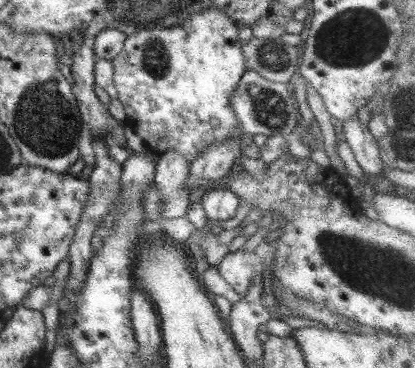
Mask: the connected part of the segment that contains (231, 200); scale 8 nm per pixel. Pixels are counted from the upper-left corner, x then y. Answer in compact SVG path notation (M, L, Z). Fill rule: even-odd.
M212 188L200 197L201 204L207 220L228 220L232 218L238 208L238 197L230 189Z

